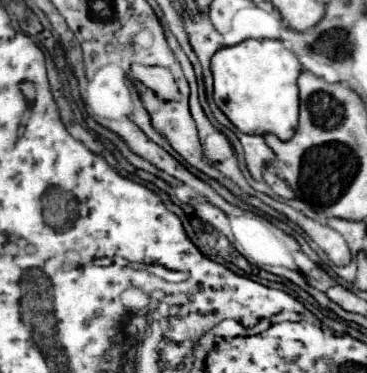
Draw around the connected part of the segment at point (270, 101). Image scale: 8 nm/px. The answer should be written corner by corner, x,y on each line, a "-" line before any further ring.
247,39
239,45
223,47
211,59
210,69
215,79
213,99
241,133
273,133
281,141
293,137
299,117
297,77
301,73
301,63
283,47
283,41

